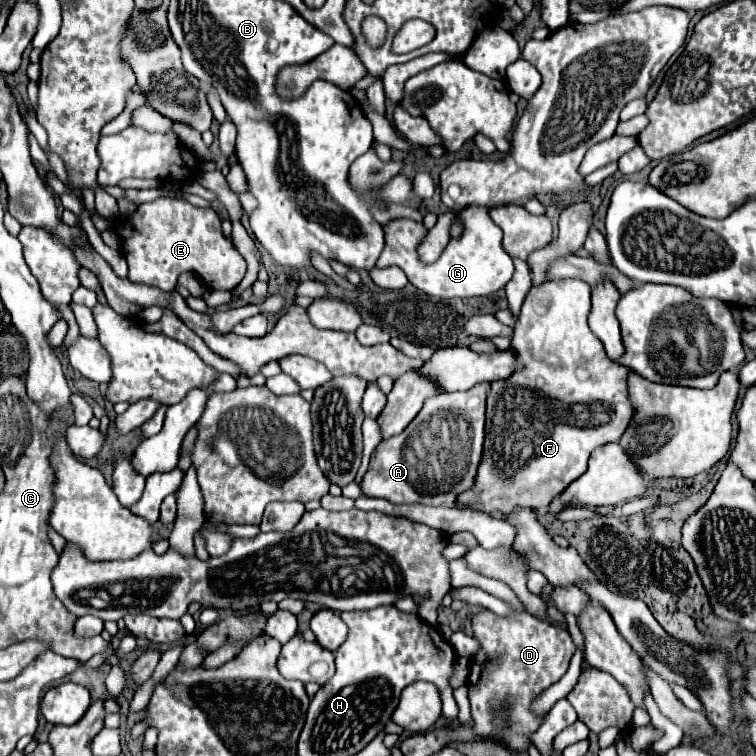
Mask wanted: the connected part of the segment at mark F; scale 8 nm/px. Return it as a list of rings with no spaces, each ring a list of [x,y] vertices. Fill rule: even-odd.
[[[557,279],[557,281],[547,281],[539,287],[531,287],[529,295],[525,297],[525,303],[521,305],[521,313],[517,317],[517,325],[515,325],[515,333],[513,333],[513,341],[511,341],[511,349],[517,351],[517,359],[521,359],[521,371],[515,371],[509,379],[501,379],[497,383],[491,383],[491,391],[487,397],[487,423],[485,423],[485,443],[483,443],[483,459],[477,467],[477,487],[473,487],[473,491],[465,491],[465,495],[461,495],[461,503],[469,503],[469,499],[477,499],[477,511],[489,513],[489,515],[507,515],[509,511],[513,511],[513,507],[529,507],[529,509],[545,509],[549,507],[549,503],[561,495],[565,491],[565,487],[569,487],[577,477],[581,477],[587,471],[587,459],[593,453],[593,449],[611,443],[611,441],[619,441],[619,437],[623,435],[623,431],[627,429],[631,417],[633,417],[633,407],[627,399],[627,367],[621,367],[617,363],[613,363],[607,355],[605,349],[601,345],[601,341],[591,333],[589,325],[587,325],[587,317],[591,311],[591,287],[581,281],[581,279]]]

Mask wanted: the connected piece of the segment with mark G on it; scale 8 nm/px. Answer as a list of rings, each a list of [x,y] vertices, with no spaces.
[[[467,207],[461,211],[461,215],[457,215],[457,221],[461,221],[463,227],[461,235],[451,237],[441,257],[429,265],[423,263],[417,255],[417,247],[427,235],[423,223],[413,223],[413,219],[393,219],[393,223],[385,223],[385,247],[377,259],[377,267],[401,267],[411,285],[439,299],[483,297],[503,289],[513,277],[513,261],[501,247],[501,229],[491,221],[483,207]]]

